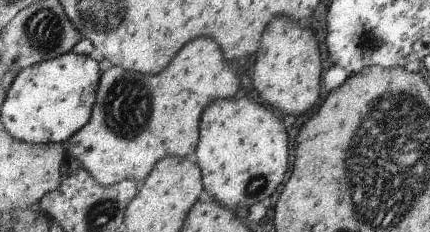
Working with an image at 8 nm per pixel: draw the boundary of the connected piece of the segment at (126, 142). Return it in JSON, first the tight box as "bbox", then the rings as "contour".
{"bbox":[67,38,238,186],"contour":[[[196,38],[196,42],[190,42],[188,50],[182,50],[180,58],[176,58],[176,62],[172,62],[172,66],[168,68],[168,76],[166,72],[160,76],[144,76],[140,72],[128,72],[113,65],[103,73],[92,121],[68,142],[67,151],[70,152],[69,156],[80,158],[82,164],[92,172],[92,176],[106,186],[132,178],[142,183],[162,158],[195,155],[199,140],[198,122],[204,108],[218,98],[234,98],[238,90],[238,76],[222,58],[220,46],[210,38]]]}

